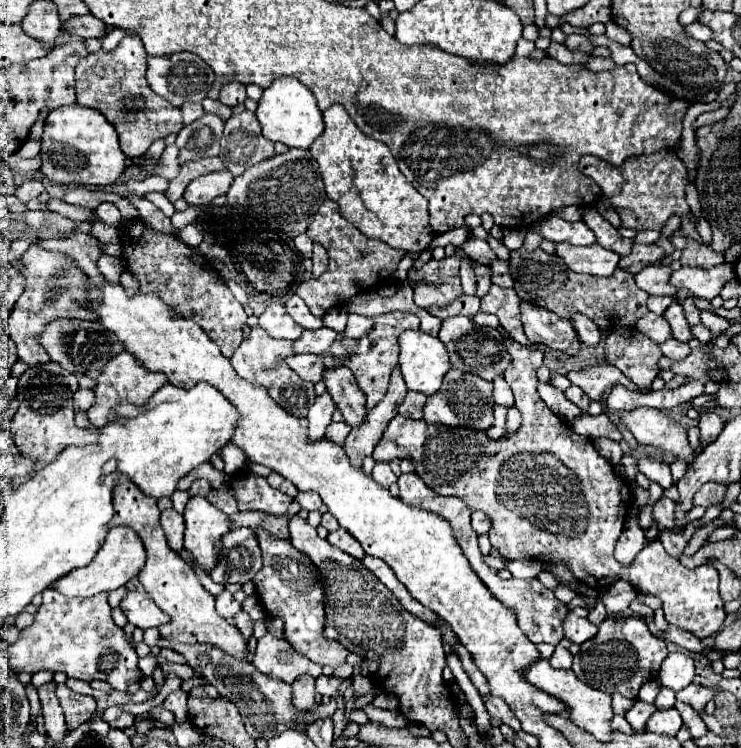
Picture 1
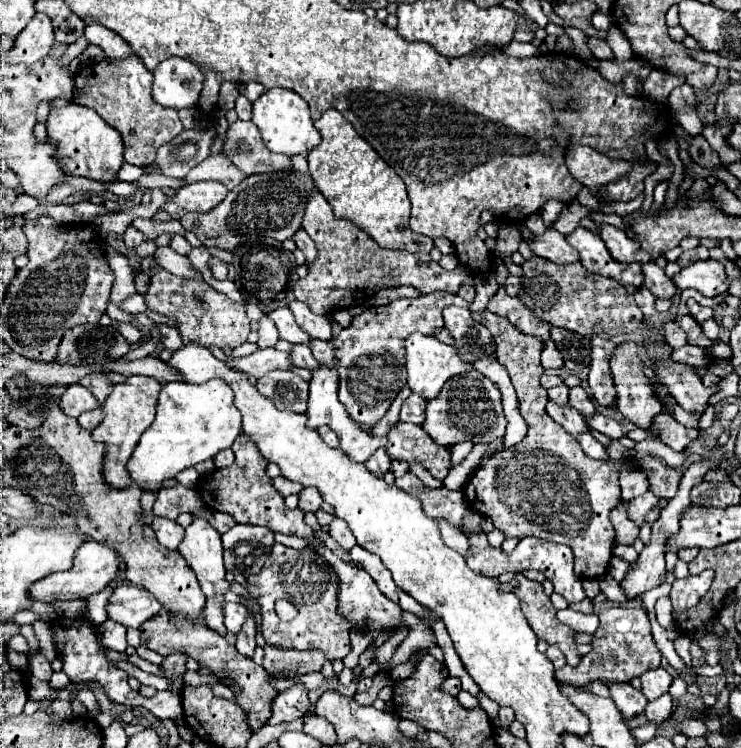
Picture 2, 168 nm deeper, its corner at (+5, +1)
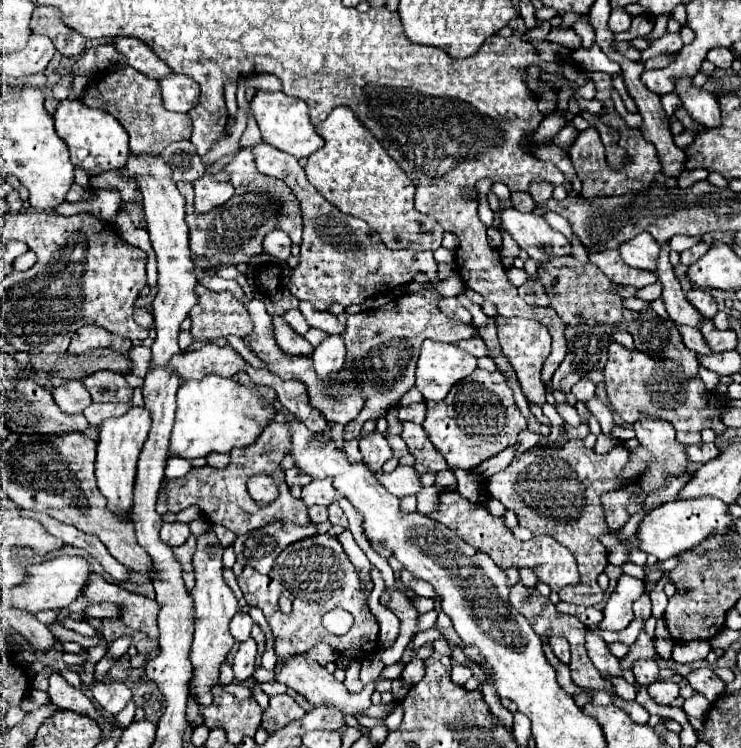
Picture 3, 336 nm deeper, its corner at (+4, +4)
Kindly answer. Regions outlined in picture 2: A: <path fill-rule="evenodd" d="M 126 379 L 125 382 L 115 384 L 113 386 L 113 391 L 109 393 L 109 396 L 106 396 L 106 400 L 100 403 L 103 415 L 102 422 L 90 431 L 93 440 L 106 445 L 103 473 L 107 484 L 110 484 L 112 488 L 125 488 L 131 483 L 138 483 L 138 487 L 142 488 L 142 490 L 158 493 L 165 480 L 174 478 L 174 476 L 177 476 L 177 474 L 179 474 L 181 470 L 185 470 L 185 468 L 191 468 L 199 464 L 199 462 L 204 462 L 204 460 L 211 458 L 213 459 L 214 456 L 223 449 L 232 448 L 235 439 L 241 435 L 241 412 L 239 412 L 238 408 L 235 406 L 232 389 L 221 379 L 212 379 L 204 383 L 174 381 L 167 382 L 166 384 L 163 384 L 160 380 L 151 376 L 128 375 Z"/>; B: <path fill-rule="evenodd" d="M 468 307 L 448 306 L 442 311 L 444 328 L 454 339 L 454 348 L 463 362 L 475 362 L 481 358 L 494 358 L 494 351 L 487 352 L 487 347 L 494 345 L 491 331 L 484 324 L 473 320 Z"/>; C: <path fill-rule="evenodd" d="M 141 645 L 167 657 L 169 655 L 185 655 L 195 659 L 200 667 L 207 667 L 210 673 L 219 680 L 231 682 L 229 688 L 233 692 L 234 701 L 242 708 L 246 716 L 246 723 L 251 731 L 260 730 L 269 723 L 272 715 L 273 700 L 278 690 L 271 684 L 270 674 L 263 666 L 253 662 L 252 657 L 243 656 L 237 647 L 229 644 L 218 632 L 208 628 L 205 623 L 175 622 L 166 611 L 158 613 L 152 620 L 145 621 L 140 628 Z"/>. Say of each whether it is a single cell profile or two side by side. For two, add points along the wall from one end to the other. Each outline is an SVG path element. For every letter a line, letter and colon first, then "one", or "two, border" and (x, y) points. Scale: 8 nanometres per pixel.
A: two, border (163, 384), (158, 392), (154, 418), (140, 434), (125, 464), (128, 476), (132, 482)
B: one
C: one

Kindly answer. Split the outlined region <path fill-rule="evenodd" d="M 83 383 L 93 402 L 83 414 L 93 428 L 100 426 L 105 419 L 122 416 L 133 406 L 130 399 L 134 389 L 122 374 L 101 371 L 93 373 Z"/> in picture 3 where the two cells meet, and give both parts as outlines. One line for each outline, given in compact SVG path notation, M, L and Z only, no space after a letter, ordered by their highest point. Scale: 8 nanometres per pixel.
M110 371L93 373L83 383L94 403L129 403L134 389L126 382L125 376Z
M92 403L89 407L83 411L84 417L88 419L91 427L96 427L97 425L101 425L105 419L114 418L117 416L122 416L129 409L131 409L133 404L129 403Z

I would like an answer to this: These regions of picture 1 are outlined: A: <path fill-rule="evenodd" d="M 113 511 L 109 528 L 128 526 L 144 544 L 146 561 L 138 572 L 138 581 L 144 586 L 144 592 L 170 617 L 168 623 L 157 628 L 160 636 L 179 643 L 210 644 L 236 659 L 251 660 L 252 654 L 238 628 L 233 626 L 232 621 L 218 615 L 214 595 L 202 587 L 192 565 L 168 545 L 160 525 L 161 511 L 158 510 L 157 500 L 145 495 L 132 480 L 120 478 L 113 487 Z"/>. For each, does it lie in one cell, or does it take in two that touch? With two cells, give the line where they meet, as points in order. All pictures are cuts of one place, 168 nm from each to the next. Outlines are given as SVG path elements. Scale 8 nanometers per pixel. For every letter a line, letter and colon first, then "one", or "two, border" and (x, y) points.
A: one

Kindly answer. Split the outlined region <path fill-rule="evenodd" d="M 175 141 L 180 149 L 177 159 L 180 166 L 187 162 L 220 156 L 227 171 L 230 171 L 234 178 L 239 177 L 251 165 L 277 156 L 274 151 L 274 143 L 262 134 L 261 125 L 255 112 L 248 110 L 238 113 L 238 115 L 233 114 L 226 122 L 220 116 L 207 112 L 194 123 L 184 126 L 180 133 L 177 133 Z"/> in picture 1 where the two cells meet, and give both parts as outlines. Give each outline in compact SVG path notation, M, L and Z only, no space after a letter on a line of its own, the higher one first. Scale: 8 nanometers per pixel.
M248 110L225 122L220 144L219 156L234 178L251 165L277 156L274 143L262 134L255 112Z
M208 112L194 123L184 126L175 140L180 149L179 165L219 156L224 126L225 122L220 116Z

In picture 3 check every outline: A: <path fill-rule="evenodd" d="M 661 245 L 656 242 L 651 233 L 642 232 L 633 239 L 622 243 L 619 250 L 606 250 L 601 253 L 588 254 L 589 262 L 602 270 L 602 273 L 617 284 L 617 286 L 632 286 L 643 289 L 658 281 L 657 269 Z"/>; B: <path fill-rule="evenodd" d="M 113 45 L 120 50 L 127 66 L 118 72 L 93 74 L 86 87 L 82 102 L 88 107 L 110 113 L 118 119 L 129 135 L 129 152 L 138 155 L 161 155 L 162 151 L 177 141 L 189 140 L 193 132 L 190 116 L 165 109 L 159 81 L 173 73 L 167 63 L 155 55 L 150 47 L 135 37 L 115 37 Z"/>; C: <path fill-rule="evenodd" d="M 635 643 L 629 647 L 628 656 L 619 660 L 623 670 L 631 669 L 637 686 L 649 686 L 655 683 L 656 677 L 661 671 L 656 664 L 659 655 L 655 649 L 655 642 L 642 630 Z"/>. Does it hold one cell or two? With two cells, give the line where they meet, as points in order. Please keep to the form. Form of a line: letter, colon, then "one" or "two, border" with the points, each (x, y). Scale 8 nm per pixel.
A: two, border (619, 249), (621, 258), (631, 267), (656, 272)
B: two, border (127, 66), (135, 68), (158, 82)
C: two, border (655, 660), (653, 658), (637, 658), (630, 665), (631, 668)

